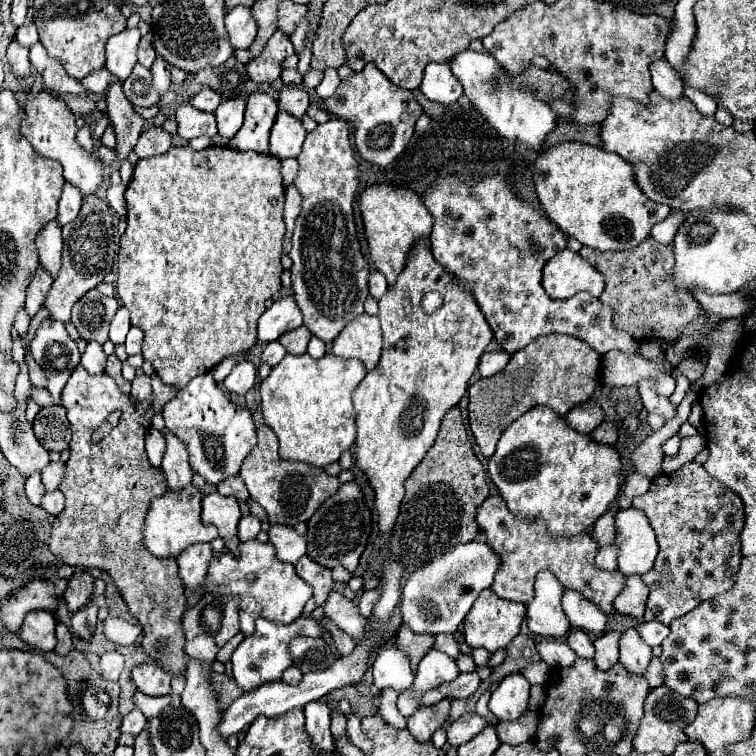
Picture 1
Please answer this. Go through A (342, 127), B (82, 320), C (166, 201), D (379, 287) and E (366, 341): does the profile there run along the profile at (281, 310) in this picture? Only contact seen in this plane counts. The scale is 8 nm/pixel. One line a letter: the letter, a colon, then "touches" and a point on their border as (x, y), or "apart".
A: touches (298, 308)
B: apart
C: touches (257, 323)
D: apart
E: apart

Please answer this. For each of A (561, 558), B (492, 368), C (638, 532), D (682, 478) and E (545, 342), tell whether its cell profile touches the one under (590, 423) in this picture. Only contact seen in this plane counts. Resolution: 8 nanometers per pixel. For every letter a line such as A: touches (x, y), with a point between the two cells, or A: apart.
A: apart
B: apart
C: apart
D: apart
E: touches (576, 405)

